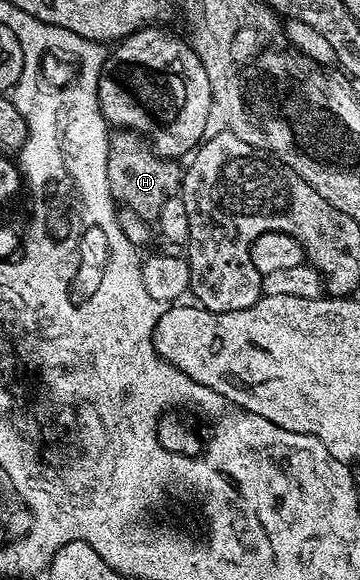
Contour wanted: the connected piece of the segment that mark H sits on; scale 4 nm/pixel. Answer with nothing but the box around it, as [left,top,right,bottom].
[108,128,182,222]

